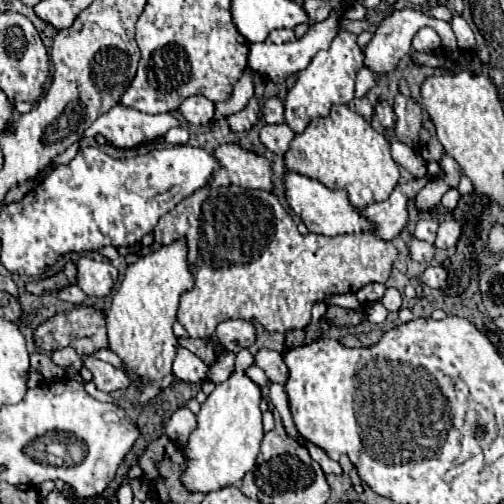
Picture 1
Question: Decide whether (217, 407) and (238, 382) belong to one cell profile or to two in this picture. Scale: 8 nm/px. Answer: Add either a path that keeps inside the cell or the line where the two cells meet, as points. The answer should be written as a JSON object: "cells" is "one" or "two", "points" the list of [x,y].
{"cells":"one","points":[[229,399]]}

